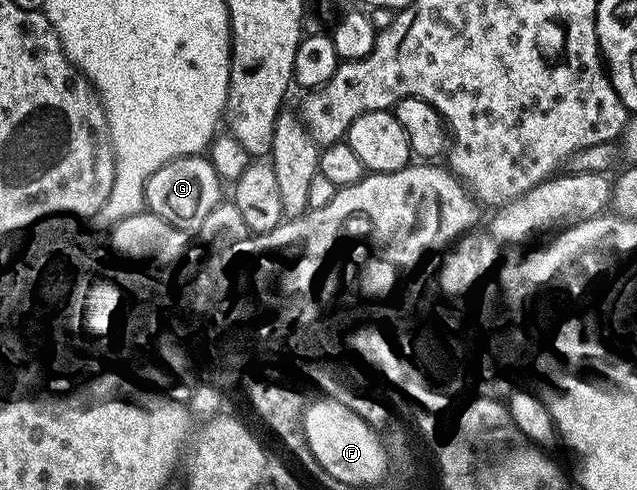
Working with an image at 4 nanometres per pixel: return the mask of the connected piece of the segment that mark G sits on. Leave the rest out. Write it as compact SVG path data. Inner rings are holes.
M201 154L179 157L164 164L147 181L144 200L147 210L166 219L174 227L189 235L203 230L205 219L223 200L222 178L208 160Z

